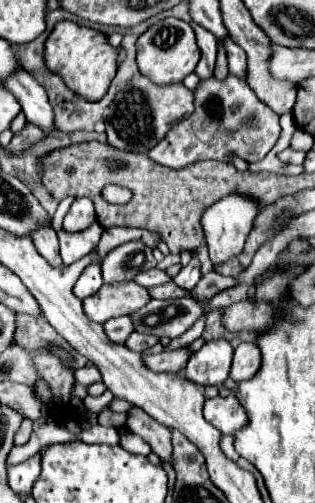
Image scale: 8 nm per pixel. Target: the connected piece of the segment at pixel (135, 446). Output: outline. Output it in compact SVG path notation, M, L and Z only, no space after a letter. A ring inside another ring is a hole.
M120 432L120 446L122 446L124 450L128 450L128 452L134 452L134 454L144 454L144 456L150 454L150 444L144 442L144 440L142 440L138 434L134 434L134 432L130 432L130 434L122 434L122 432Z

